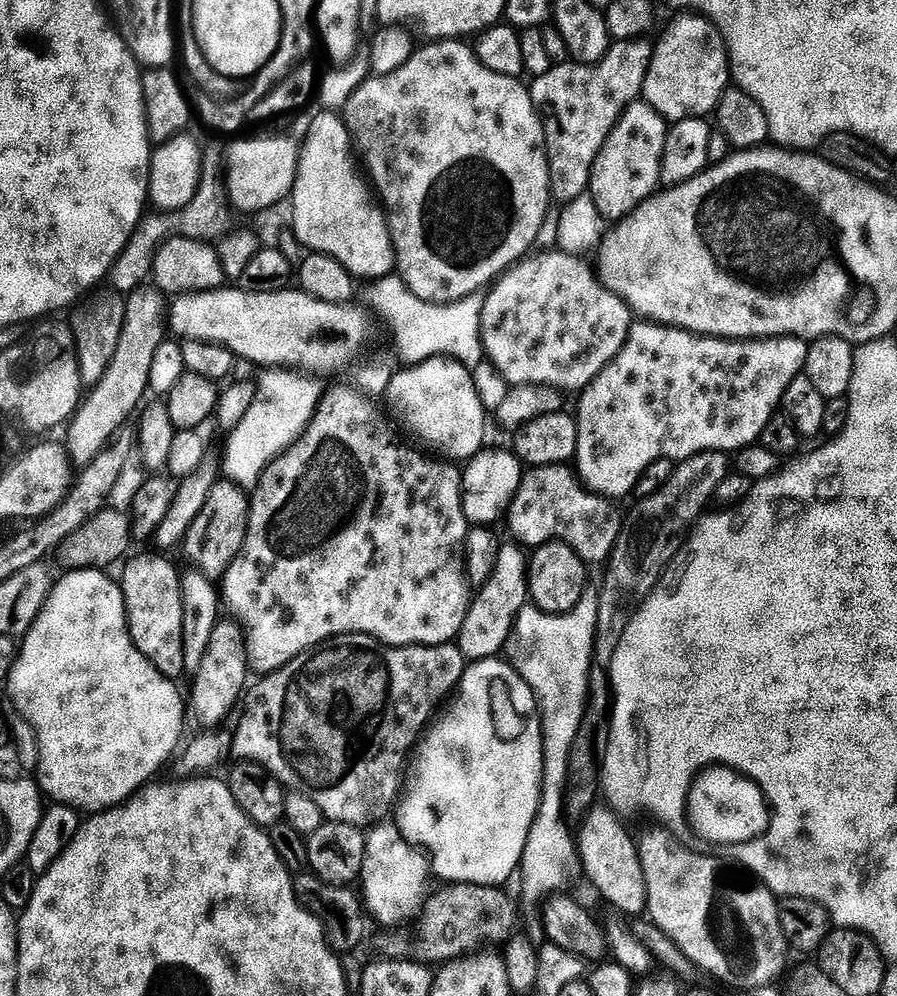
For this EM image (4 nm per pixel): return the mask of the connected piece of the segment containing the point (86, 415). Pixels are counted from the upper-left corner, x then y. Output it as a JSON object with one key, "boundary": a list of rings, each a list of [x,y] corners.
{"boundary":[[[155,286],[135,288],[134,291],[127,293],[124,309],[126,310],[126,318],[124,319],[122,338],[118,338],[118,350],[114,350],[114,358],[108,363],[108,369],[104,371],[102,378],[81,399],[76,415],[72,417],[66,428],[68,431],[68,440],[66,439],[68,455],[77,469],[85,468],[90,462],[94,462],[94,458],[98,458],[98,454],[112,443],[116,433],[127,425],[124,423],[127,422],[128,415],[135,410],[140,399],[144,396],[144,391],[148,388],[148,379],[152,376],[156,355],[159,354],[160,347],[164,344],[164,332],[166,336],[165,293]]]}

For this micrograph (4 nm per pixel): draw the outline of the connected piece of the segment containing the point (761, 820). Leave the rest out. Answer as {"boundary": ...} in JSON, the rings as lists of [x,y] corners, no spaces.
{"boundary":[[[706,758],[700,763],[700,768],[694,770],[694,775],[687,782],[688,786],[688,812],[692,816],[692,828],[704,840],[712,844],[725,844],[731,846],[735,843],[745,844],[756,840],[760,836],[767,836],[770,826],[775,821],[776,805],[770,802],[768,791],[759,786],[759,781],[753,781],[746,774],[737,770],[737,766],[726,762]]]}

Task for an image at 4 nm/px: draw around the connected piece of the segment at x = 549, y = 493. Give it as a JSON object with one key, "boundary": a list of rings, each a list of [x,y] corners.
{"boundary":[[[568,464],[529,467],[506,513],[506,525],[512,531],[511,539],[521,546],[535,550],[551,540],[561,540],[589,565],[603,565],[624,526],[625,517],[622,512],[620,516],[616,504],[615,499],[590,491],[575,467]]]}

